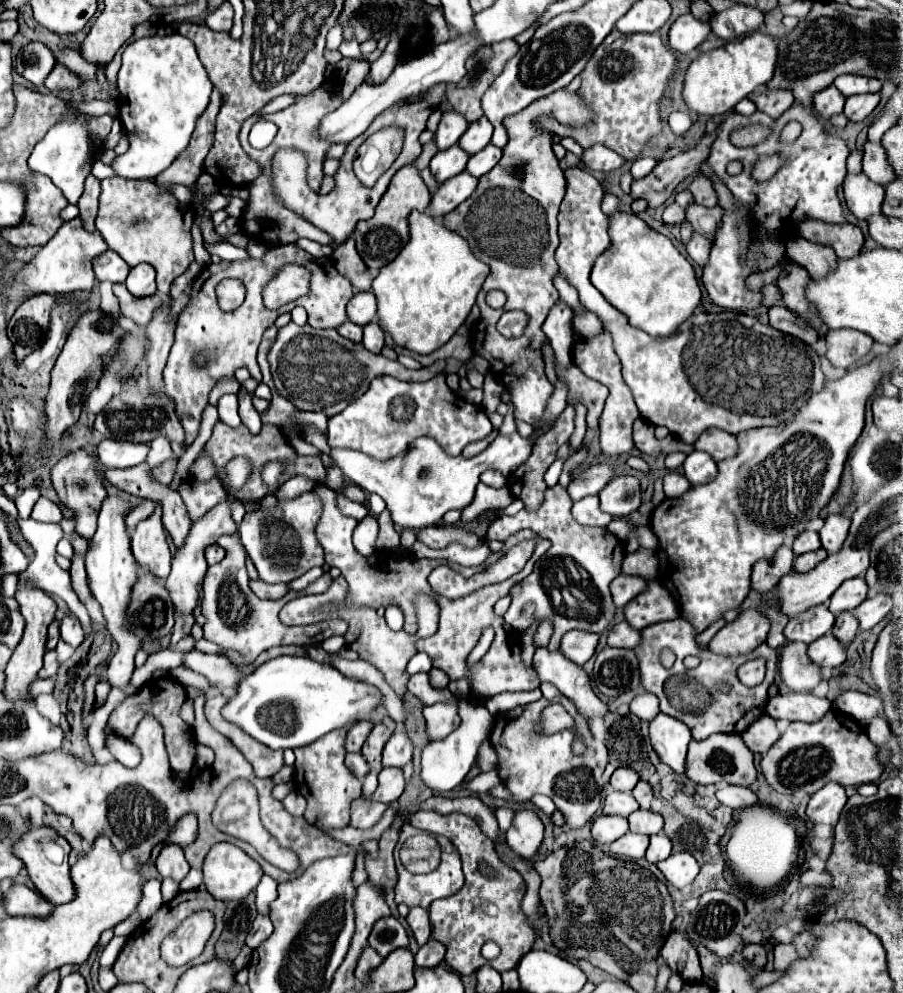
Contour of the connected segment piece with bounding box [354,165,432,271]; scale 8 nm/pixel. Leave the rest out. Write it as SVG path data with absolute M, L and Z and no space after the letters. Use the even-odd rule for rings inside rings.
M406 165L402 167L394 179L388 185L388 191L384 193L382 201L376 207L376 215L368 221L362 221L356 225L354 229L354 239L356 239L356 249L358 255L362 257L362 261L368 265L368 269L378 271L384 265L388 265L390 261L396 259L396 255L406 247L408 239L410 239L410 231L408 231L408 215L418 209L424 211L430 205L430 191L424 185L420 171L414 165Z

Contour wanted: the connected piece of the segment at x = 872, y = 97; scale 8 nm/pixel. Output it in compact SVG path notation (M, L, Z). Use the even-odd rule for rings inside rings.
M862 93L862 95L852 95L846 99L846 107L844 107L844 115L850 121L864 121L880 103L880 95L878 93Z

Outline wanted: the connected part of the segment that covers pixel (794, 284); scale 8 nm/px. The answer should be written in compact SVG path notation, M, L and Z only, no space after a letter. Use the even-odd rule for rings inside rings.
M796 265L792 269L788 269L780 279L778 279L778 287L782 289L782 301L784 305L798 313L800 317L806 317L808 311L810 311L810 301L806 299L804 291L806 291L806 285L810 283L810 275L804 267Z

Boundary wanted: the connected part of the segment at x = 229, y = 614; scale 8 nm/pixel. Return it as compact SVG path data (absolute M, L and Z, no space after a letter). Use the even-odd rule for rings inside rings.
M224 535L216 541L222 549L226 549L226 557L208 567L208 573L202 583L202 615L206 617L204 625L204 639L224 647L240 651L246 657L246 663L250 665L262 651L278 645L320 645L324 639L332 635L344 635L348 629L348 623L344 619L330 619L320 621L314 625L304 627L288 627L278 619L278 611L294 597L302 593L286 593L278 601L264 601L258 599L250 587L248 587L248 573L246 573L246 553L238 539L238 535ZM320 635L320 637L318 637Z

